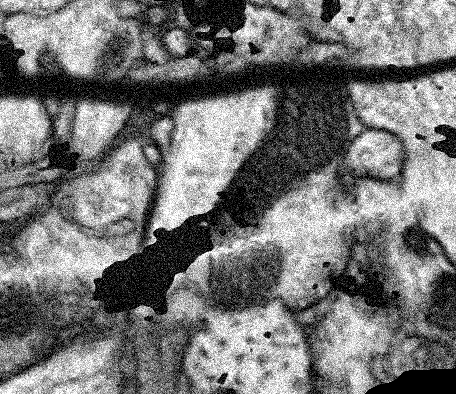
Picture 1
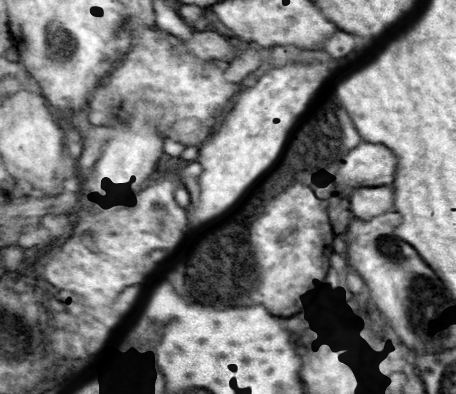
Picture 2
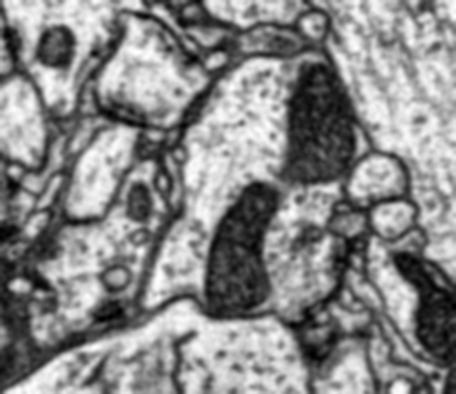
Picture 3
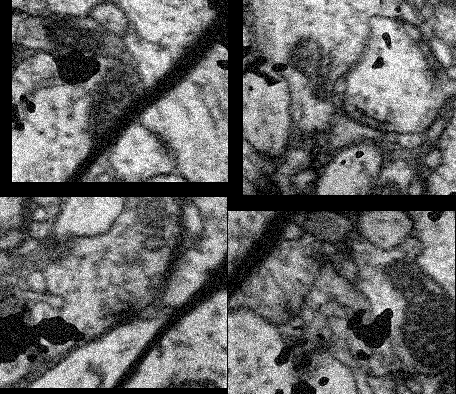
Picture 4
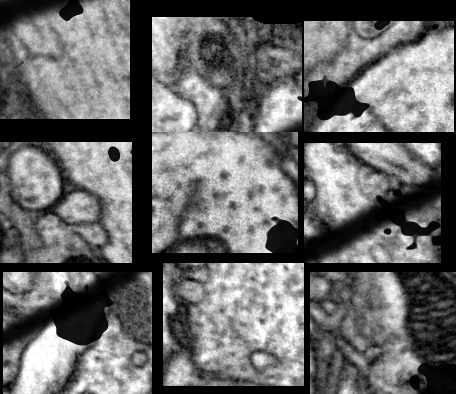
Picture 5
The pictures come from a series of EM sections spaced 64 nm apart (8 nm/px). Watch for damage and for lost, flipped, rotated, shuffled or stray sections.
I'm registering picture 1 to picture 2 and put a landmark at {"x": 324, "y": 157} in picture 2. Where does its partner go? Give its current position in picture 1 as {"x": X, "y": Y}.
{"x": 326, "y": 148}

